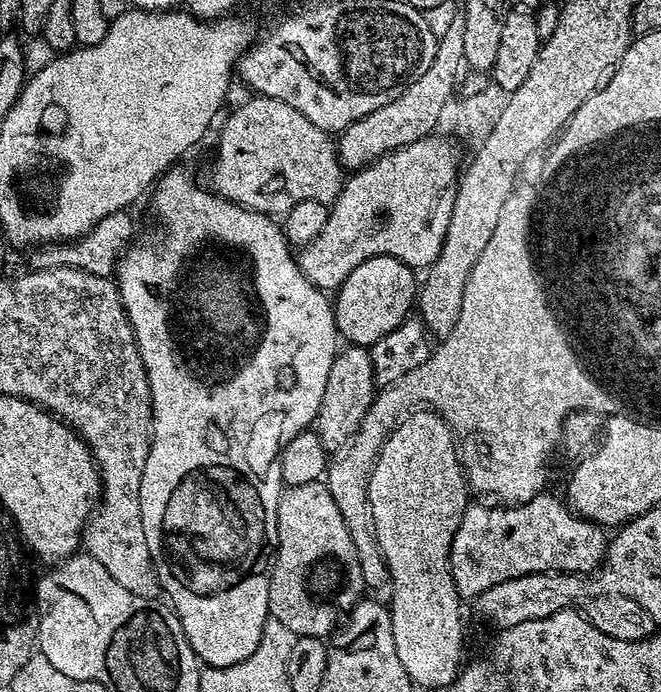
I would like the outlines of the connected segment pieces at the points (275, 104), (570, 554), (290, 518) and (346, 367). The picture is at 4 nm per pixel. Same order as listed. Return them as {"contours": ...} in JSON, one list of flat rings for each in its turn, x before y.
{"contours":[[[269,96,250,98,222,126,212,164,213,191,244,208,271,216,283,216,304,201,331,205,344,181,344,168,331,135,286,102]],[[541,494,535,496,530,502,525,504,513,504,511,506,493,506,488,502,480,502,484,504,469,503,468,509,462,514,462,522,458,522,458,530,454,534,454,542,450,546,450,554,448,561,453,570,460,568,476,568,476,589,477,593,490,590,494,585,506,582,510,578,518,578,519,576,528,576,531,572,578,572,581,574,591,574,604,563,604,553,608,550,608,540,604,536,605,529,597,526,590,520,584,519,582,516,575,515,571,508,563,499,560,500,556,496,548,496,549,494]],[[323,479,314,482,302,482,285,487,278,498,278,538,276,539,276,555,270,565,268,572,270,586,268,587,268,615,273,620,282,622,286,630,290,630,297,636,319,636,327,637,336,631,338,625,352,611,353,606,365,595,364,579,358,562,358,554,354,550,354,538,350,538,350,530,346,526,346,520,342,518,342,512,338,510,338,502,330,495,327,483]],[[348,346,345,349,345,352,344,349,337,351,334,366,330,366,330,378,326,378,322,406,318,406,314,421,316,437,322,442,324,451,329,454,339,453,354,438,378,391,371,351,364,346]]]}

